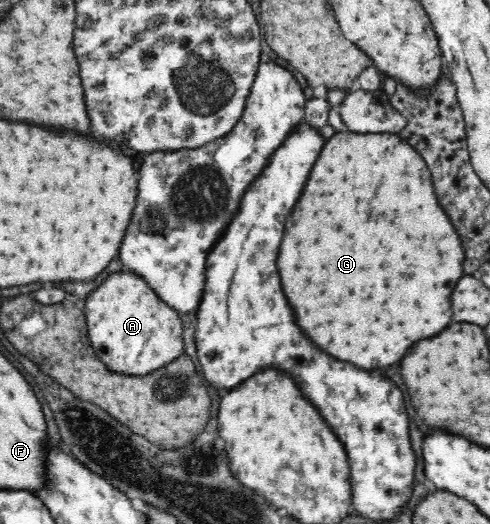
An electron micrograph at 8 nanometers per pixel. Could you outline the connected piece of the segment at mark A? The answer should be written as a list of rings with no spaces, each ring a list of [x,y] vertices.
[[[117,270],[107,275],[85,299],[86,330],[94,352],[110,370],[131,375],[143,375],[167,365],[183,350],[183,321],[179,310],[169,307],[159,298],[158,292],[138,272]]]

